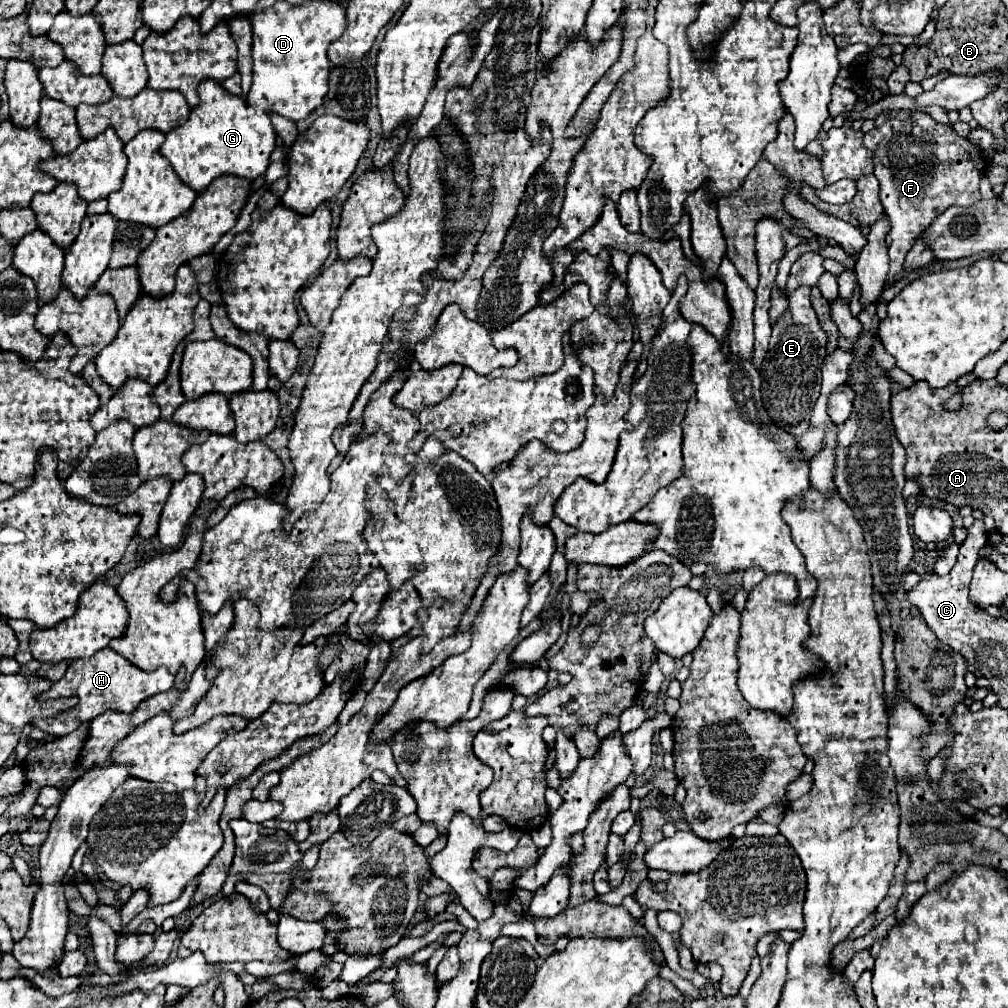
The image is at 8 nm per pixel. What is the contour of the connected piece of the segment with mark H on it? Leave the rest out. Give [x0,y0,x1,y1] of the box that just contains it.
[34,648,174,736]

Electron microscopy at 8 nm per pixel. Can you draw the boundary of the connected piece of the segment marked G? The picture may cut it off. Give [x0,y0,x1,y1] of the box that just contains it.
[160,80,276,192]

